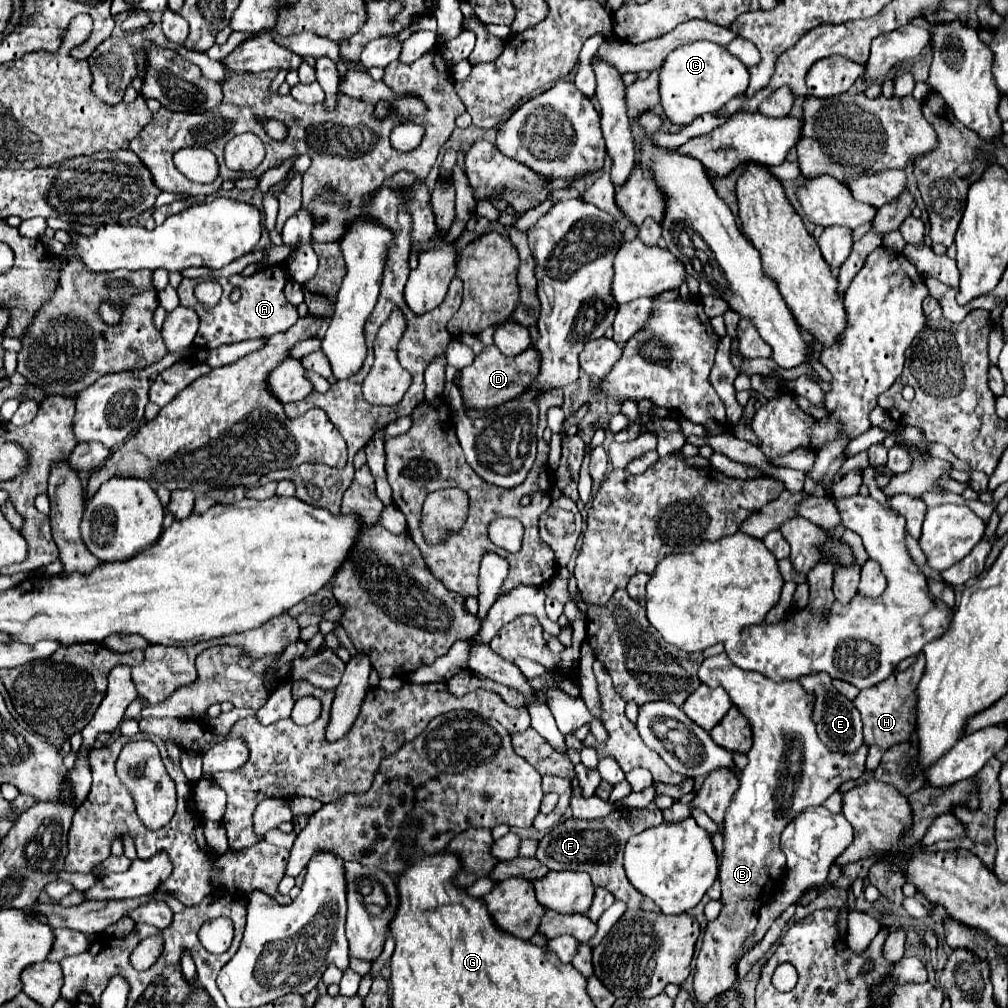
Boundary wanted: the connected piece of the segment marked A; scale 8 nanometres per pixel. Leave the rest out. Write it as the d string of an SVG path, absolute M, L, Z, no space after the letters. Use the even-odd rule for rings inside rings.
M269 265L269 267L263 267L263 269L265 271L259 271L251 277L245 277L241 273L231 275L231 277L223 277L223 297L221 297L219 305L211 311L205 311L193 295L193 289L199 283L199 279L183 279L181 281L181 285L177 287L181 305L193 307L197 311L199 319L201 319L199 333L197 333L197 339L195 339L197 347L211 349L211 347L219 347L219 345L225 345L225 343L239 343L239 341L245 341L245 339L269 337L273 333L289 329L299 319L295 305L291 305L283 295L283 287L287 283L287 269L283 269L281 265ZM231 287L241 287L243 295L237 303L229 301Z

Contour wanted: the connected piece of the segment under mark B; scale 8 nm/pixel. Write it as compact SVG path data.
M725 653L707 657L699 667L699 679L709 687L723 687L753 729L753 747L747 753L749 763L741 771L739 789L723 821L723 853L719 867L723 909L705 929L693 975L695 1001L707 1005L737 979L737 963L747 953L743 945L759 923L759 909L781 889L781 881L787 873L785 855L779 847L781 831L805 807L823 805L841 783L859 779L865 771L867 747L863 745L861 751L851 755L831 753L819 741L811 721L813 695L805 693L799 683L789 683L787 679L777 683L757 671L745 671L731 663Z

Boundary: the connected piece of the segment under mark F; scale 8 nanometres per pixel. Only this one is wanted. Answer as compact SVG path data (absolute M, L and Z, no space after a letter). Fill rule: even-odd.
M649 803L645 809L615 809L611 815L597 821L579 821L575 817L565 819L553 827L541 841L535 857L547 865L551 871L585 871L591 875L597 887L609 889L617 899L621 899L631 909L641 909L645 897L629 883L623 869L623 849L631 835L637 835L649 827L663 823L661 809Z

